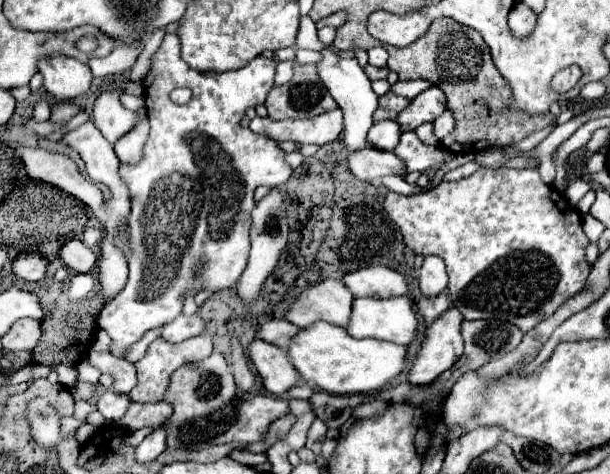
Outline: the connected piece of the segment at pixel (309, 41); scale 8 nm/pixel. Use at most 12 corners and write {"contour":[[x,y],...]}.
{"contour":[[310,17],[300,19],[296,47],[320,51],[316,25]]}

